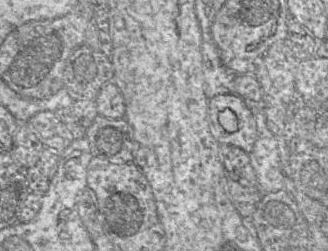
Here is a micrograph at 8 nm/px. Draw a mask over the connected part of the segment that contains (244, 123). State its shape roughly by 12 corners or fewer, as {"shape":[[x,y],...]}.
{"shape":[[240,96],[210,98],[219,144],[253,149],[257,126]]}

